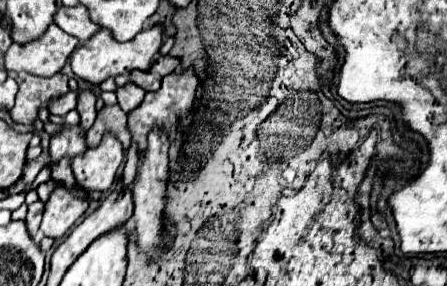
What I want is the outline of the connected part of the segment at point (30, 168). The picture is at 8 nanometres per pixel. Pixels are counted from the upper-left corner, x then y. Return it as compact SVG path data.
M44 131L39 132L38 134L41 137L40 145L42 147L42 153L37 159L27 161L23 168L23 173L25 173L23 178L25 182L28 182L28 185L32 184L32 181L35 180L36 175L45 165L51 163L49 154L50 135Z

